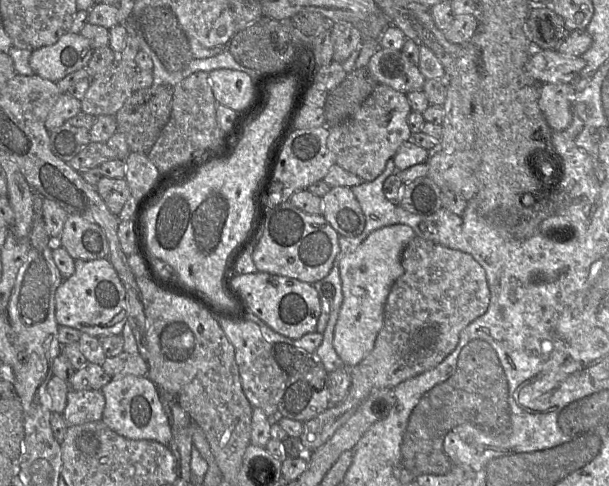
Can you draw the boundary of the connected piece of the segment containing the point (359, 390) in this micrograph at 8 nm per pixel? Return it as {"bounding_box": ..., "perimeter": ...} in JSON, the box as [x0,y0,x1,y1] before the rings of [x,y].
{"bounding_box":[299,236,490,454],"perimeter":[[[419,236],[412,238],[401,254],[403,274],[394,282],[384,306],[384,324],[379,331],[374,348],[356,366],[349,367],[350,389],[339,404],[303,423],[299,437],[306,454],[321,447],[357,410],[370,392],[378,388],[393,389],[399,383],[415,377],[441,363],[458,345],[461,331],[488,309],[490,289],[486,272],[474,258],[465,252],[447,248]]]}

